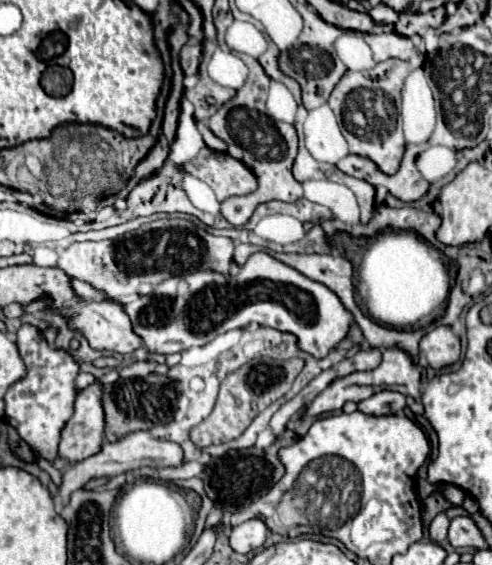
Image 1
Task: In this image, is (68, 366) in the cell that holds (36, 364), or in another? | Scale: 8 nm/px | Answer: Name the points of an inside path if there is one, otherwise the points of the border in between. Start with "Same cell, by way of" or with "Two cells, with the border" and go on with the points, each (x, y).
Same cell, by way of (65, 370)

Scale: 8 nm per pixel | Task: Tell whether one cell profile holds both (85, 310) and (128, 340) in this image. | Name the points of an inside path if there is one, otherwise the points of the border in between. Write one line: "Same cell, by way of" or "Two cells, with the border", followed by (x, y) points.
Same cell, by way of (98, 330)

